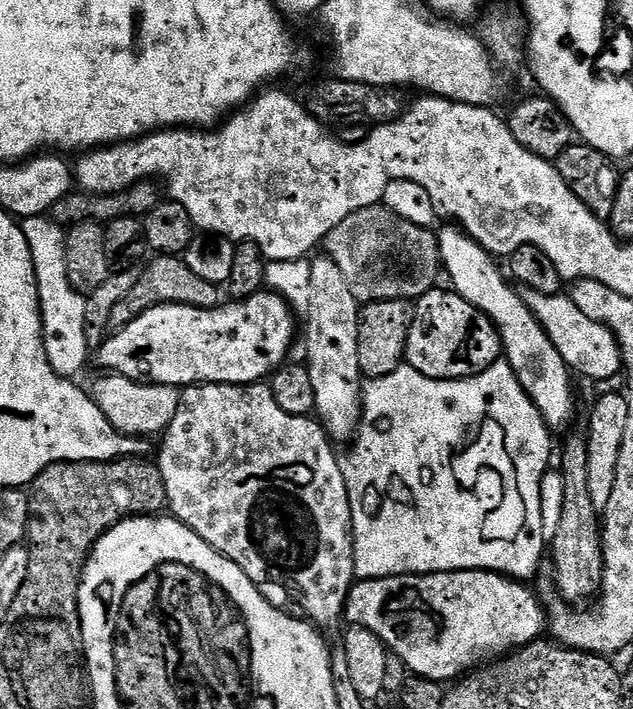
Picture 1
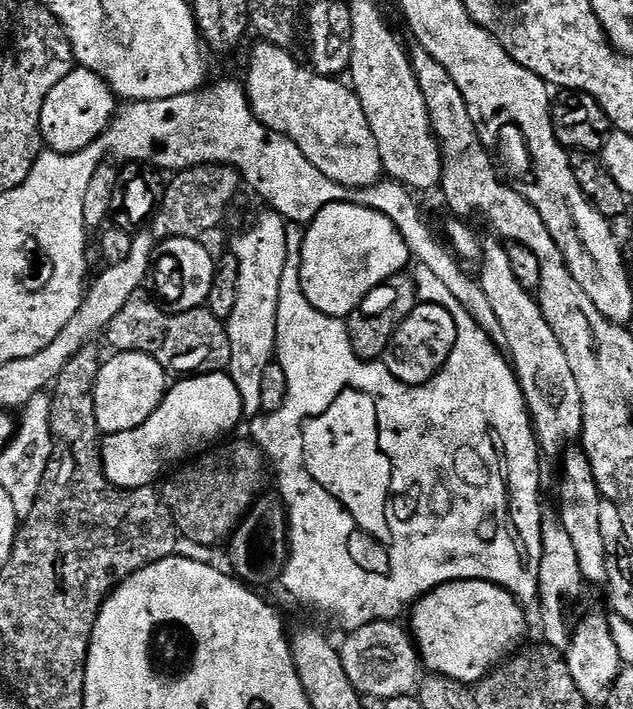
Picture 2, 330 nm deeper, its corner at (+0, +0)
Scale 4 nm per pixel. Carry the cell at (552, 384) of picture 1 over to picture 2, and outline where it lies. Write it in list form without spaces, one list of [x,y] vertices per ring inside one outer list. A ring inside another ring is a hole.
[[[572,446],[563,453],[560,464],[560,512],[558,519],[570,536],[570,541],[574,544],[574,551],[577,555],[577,564],[583,579],[590,585],[607,585],[608,571],[606,562],[606,545],[602,542],[602,525],[598,522],[598,514],[602,510],[600,501],[602,499],[594,470],[590,466],[588,456],[583,447]]]

